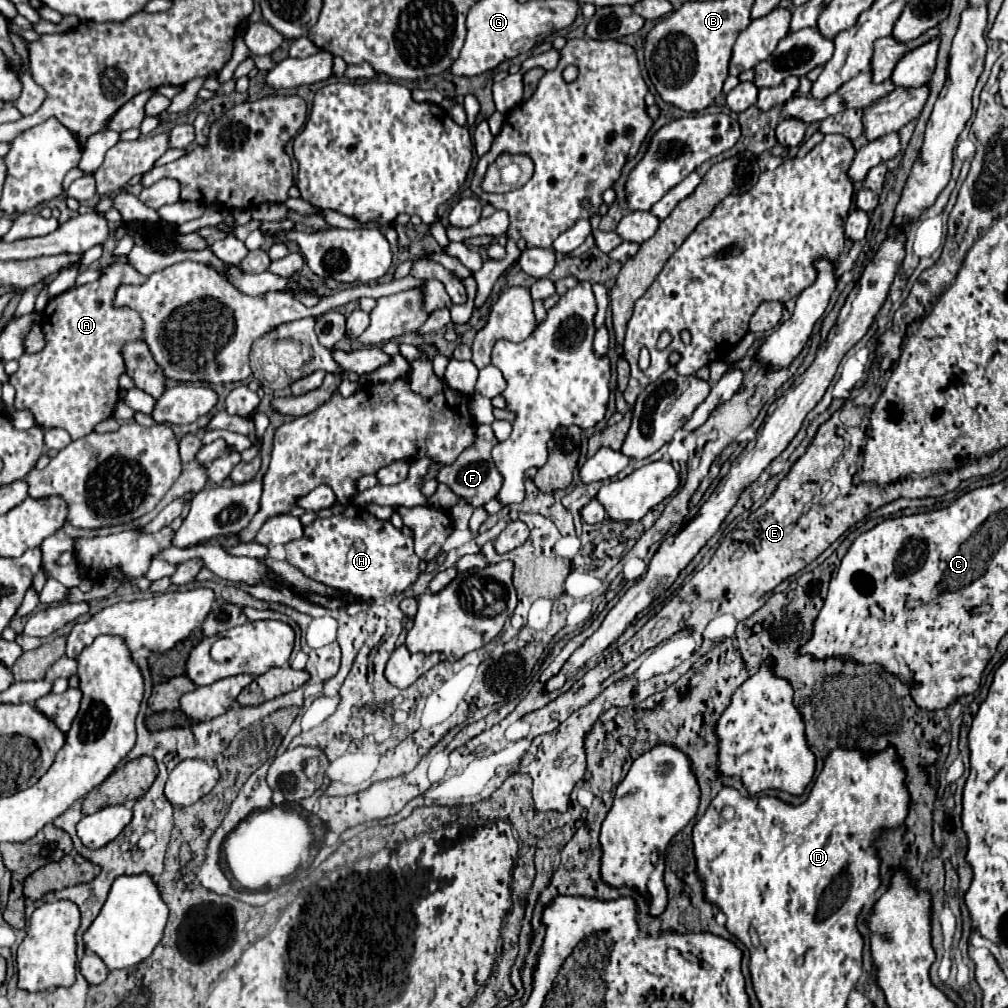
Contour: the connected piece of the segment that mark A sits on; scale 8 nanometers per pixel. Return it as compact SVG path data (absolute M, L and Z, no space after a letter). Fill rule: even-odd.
M113 263L105 269L105 275L83 287L75 287L55 299L51 299L43 311L41 327L47 337L47 345L43 351L35 355L23 355L19 359L19 369L9 377L9 383L15 387L15 409L29 409L37 423L43 429L63 427L69 431L73 439L81 439L93 431L93 427L105 419L109 419L119 401L119 375L125 373L125 363L121 355L123 343L141 339L143 321L137 317L133 309L115 307L115 289L123 283L143 283L145 275L137 273L127 263Z

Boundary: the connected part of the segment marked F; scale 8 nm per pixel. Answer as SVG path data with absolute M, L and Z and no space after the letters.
M475 393L469 401L469 409L473 409L473 417L477 417L477 441L465 449L457 461L453 465L447 465L439 471L439 481L445 483L457 497L461 497L463 501L467 501L469 505L473 507L481 507L485 505L487 501L491 501L493 497L497 497L499 489L501 489L501 481L503 477L497 473L495 465L493 465L493 459L491 459L491 449L499 443L493 429L491 429L491 423L495 421L493 417L493 405L487 397L481 397L479 393Z

